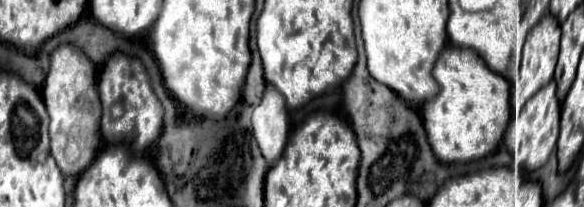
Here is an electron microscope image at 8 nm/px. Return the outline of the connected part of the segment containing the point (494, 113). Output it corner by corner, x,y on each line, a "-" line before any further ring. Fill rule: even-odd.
447,44
435,62
433,78
439,84
439,92
423,104
421,116
429,144
433,146
437,158
449,164
449,162
471,162
475,158
491,154
499,146
505,126
511,119
511,82
507,78
507,73
501,75
491,72
485,62
481,62
477,54
473,54
473,50

